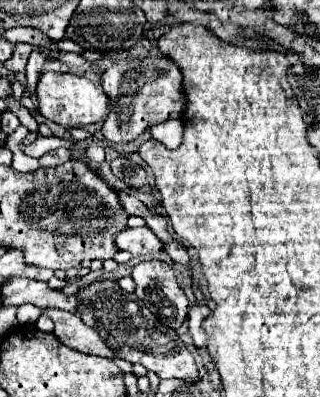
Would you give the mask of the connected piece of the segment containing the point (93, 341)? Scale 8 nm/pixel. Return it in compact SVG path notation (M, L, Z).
M44 308L42 314L54 322L54 336L58 336L58 340L64 342L68 348L84 354L104 356L104 358L114 356L114 352L98 336L98 332L86 326L74 312L66 312L60 308Z

